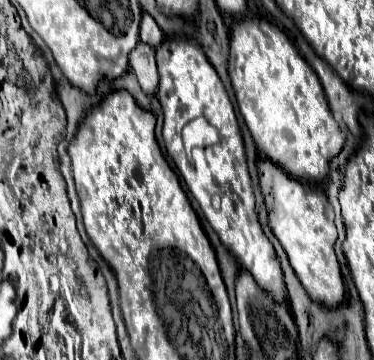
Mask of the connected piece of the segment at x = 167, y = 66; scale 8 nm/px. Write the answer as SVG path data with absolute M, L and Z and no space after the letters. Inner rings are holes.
M187 37L163 41L155 51L157 51L157 67L159 67L159 79L161 79L157 95L165 113L163 139L165 139L167 153L171 155L177 169L181 171L181 177L185 179L191 195L197 199L209 225L219 235L221 243L239 261L239 265L253 275L257 285L271 299L285 303L287 291L283 283L279 257L271 241L261 229L255 211L255 196L251 187L247 161L245 161L241 131L239 131L229 95L225 93L217 71L205 57L203 49L193 39L187 39ZM199 115L203 117L213 115L213 125L219 131L219 143L207 145L207 147L193 147L191 155L185 157L183 143L181 143L181 129L185 127L187 121Z

